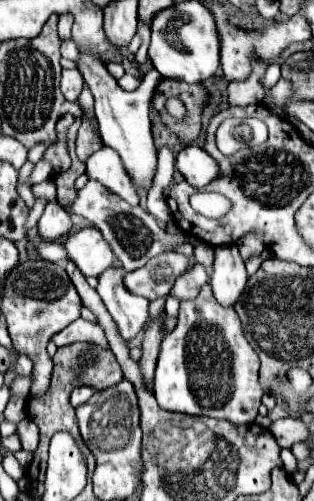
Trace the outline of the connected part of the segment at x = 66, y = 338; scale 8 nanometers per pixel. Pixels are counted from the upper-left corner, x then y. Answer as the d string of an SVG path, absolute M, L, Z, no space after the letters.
M76 319L68 327L64 327L60 333L56 333L52 337L52 341L56 343L56 347L70 345L74 341L90 341L90 343L96 343L96 345L104 345L108 349L108 341L106 341L100 325L84 321L84 319Z

